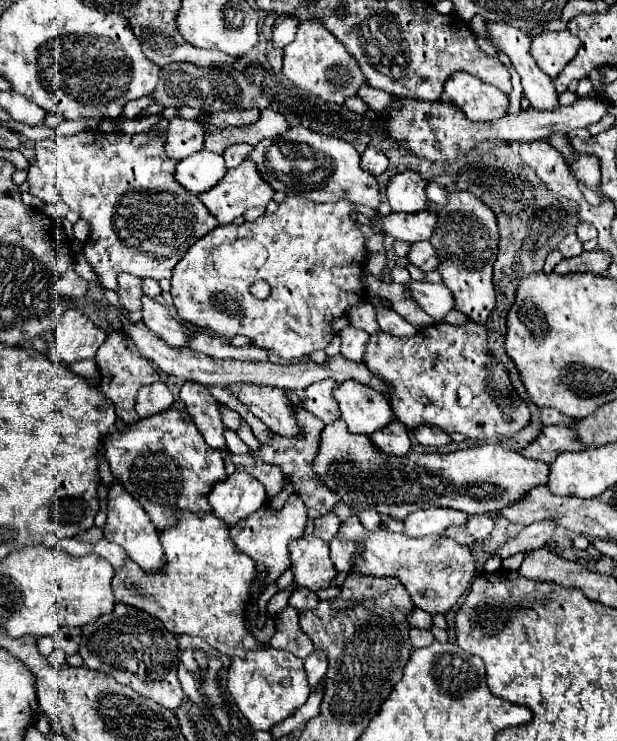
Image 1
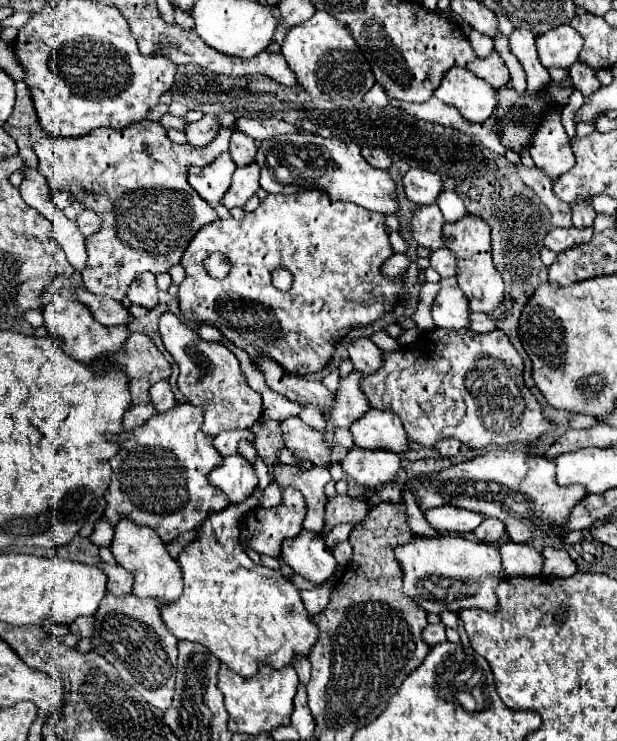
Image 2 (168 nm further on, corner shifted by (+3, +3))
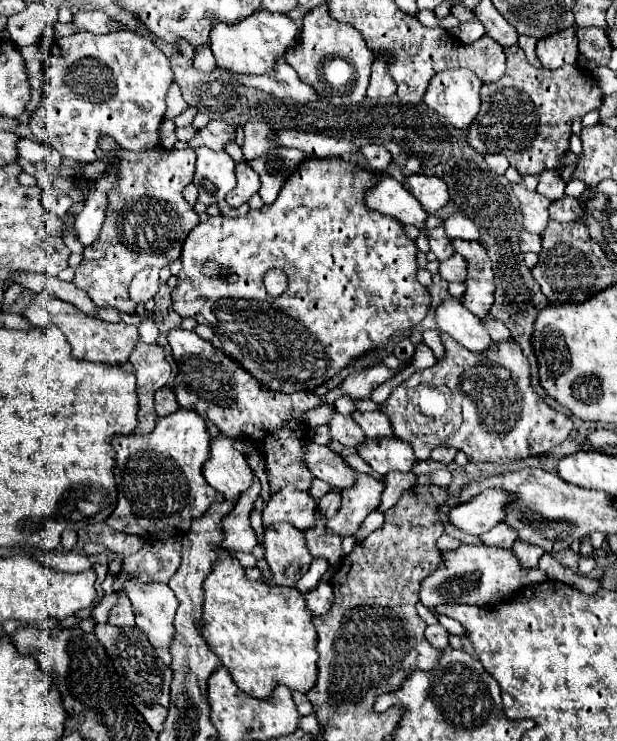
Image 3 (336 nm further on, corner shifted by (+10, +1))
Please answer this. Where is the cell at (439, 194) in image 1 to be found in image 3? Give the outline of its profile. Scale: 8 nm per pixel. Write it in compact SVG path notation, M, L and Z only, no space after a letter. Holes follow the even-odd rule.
M460 211L450 213L444 219L444 231L450 239L470 239L470 241L478 241L480 233L476 229L476 225Z

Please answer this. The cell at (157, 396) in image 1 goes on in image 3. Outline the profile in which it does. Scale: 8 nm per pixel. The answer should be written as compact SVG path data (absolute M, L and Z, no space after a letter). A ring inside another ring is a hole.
M160 389L156 395L154 395L154 405L156 405L156 413L158 417L164 417L164 415L170 415L178 409L178 401L176 401L176 395L170 391L170 389Z

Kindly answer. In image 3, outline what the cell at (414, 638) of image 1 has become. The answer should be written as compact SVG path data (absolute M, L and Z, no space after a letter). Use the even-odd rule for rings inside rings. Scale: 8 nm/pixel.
M436 623L436 625L428 625L424 635L426 635L426 641L432 643L436 649L444 649L444 647L448 647L448 631L446 631L440 623Z

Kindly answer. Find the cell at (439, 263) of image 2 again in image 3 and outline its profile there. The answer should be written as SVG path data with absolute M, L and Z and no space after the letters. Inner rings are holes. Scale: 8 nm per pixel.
M452 255L446 261L440 261L440 277L448 283L452 281L464 281L466 279L466 261L462 259L462 255Z

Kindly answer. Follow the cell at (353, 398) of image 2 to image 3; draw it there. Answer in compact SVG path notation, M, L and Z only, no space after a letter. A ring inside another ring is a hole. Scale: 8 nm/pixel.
M352 411L350 417L358 423L358 427L364 431L364 435L368 439L372 437L390 437L394 435L390 429L390 421L384 413L380 411L372 411L372 413L360 413L360 411Z

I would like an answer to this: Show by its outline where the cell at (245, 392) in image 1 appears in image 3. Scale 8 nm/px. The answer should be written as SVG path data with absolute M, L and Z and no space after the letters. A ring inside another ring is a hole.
M308 441L304 445L304 459L306 467L312 471L314 477L326 481L336 489L344 489L354 483L354 469L350 469L340 455L332 453L324 445Z

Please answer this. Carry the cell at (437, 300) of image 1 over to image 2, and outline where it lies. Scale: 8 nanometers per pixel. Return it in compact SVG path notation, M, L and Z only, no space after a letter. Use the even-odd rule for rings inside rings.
M459 287L441 289L431 307L433 321L443 329L469 329L469 301Z

